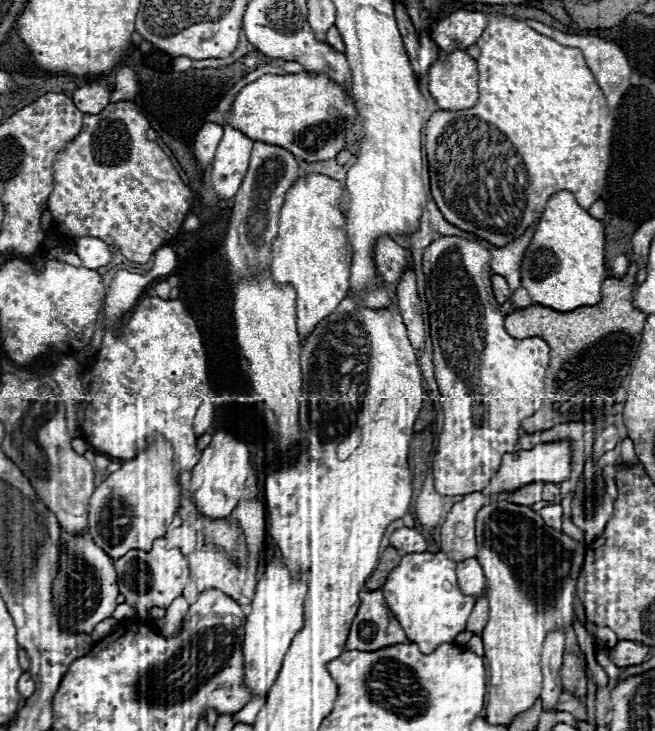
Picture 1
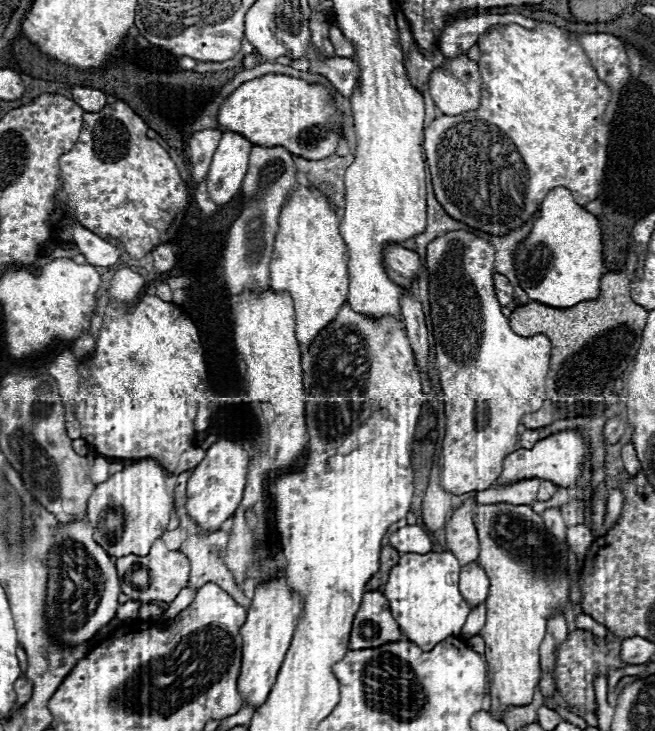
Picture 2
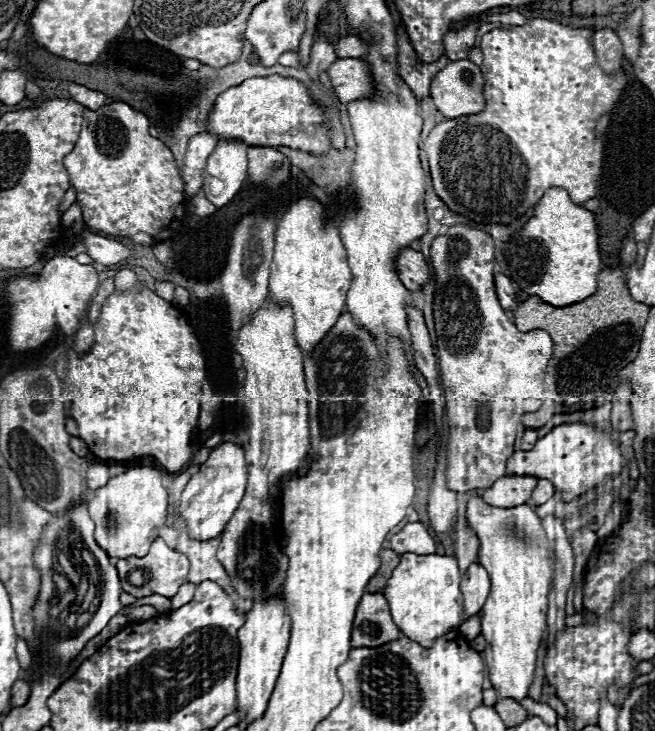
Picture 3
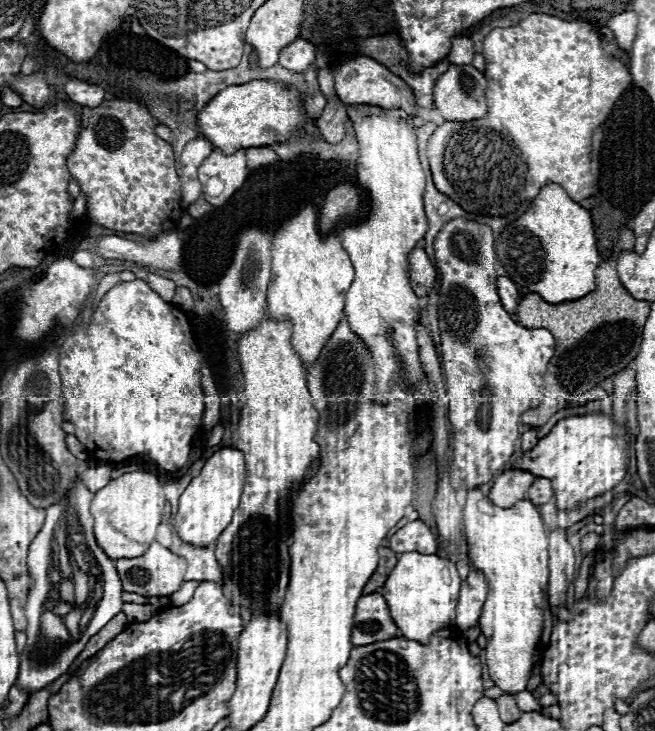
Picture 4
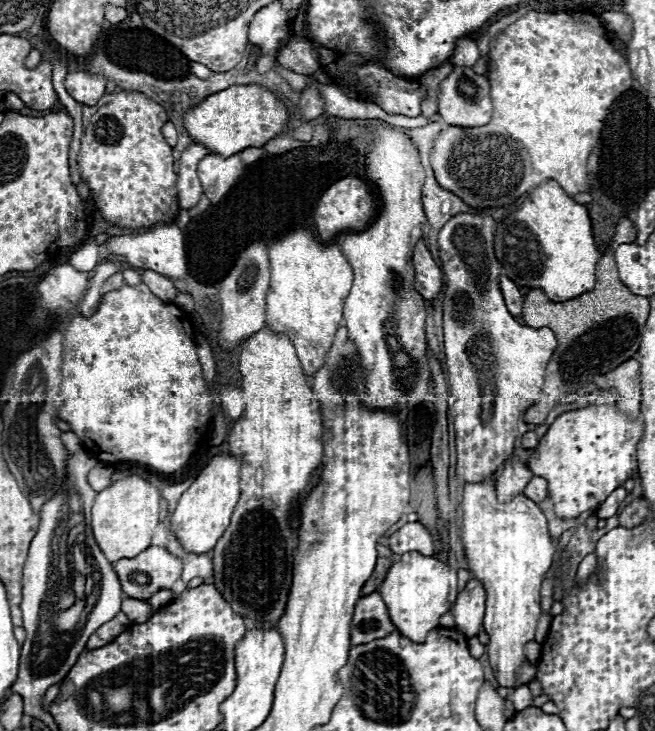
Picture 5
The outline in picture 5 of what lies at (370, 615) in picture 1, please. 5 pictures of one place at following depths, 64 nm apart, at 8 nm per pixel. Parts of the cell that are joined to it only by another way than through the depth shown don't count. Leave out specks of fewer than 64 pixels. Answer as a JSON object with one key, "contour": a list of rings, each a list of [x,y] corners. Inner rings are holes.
{"contour":[[[378,592],[362,596],[356,602],[356,610],[352,618],[352,644],[354,646],[384,638],[394,630],[396,628],[388,618],[386,604],[382,602]]]}

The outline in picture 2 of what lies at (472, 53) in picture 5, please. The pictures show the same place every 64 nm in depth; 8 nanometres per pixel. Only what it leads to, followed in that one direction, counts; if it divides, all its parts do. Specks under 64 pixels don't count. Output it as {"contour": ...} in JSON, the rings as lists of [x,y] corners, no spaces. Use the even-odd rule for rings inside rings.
{"contour":[[[484,14],[484,16],[460,16],[452,20],[448,26],[444,26],[440,44],[442,54],[446,58],[462,56],[470,50],[470,46],[476,44],[478,36],[494,26],[494,24],[520,24],[524,28],[534,28],[536,20],[530,20],[522,14]]]}

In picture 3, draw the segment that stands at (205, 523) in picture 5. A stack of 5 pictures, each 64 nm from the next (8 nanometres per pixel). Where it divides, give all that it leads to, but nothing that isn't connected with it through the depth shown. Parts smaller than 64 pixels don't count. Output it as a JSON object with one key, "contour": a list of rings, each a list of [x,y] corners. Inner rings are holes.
{"contour":[[[224,442],[210,452],[208,460],[200,466],[200,472],[190,478],[180,498],[180,518],[186,522],[186,532],[190,538],[212,540],[222,534],[224,526],[228,524],[244,496],[246,476],[248,470],[242,448]]]}

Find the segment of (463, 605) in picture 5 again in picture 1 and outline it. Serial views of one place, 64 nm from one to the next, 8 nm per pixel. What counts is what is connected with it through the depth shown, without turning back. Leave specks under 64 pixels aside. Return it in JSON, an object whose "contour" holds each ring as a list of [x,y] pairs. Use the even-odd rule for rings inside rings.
{"contour":[[[476,558],[458,562],[456,574],[458,574],[458,586],[460,586],[460,590],[462,590],[466,596],[480,598],[480,596],[484,594],[486,578],[484,578],[484,572],[482,572],[480,564],[476,562]]]}

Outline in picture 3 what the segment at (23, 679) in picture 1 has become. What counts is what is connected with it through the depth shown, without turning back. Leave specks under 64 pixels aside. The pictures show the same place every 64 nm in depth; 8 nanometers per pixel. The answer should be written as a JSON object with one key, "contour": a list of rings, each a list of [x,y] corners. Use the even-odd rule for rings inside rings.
{"contour":[[[18,680],[12,686],[12,708],[24,706],[28,702],[28,696],[30,696],[30,684],[24,680]]]}

